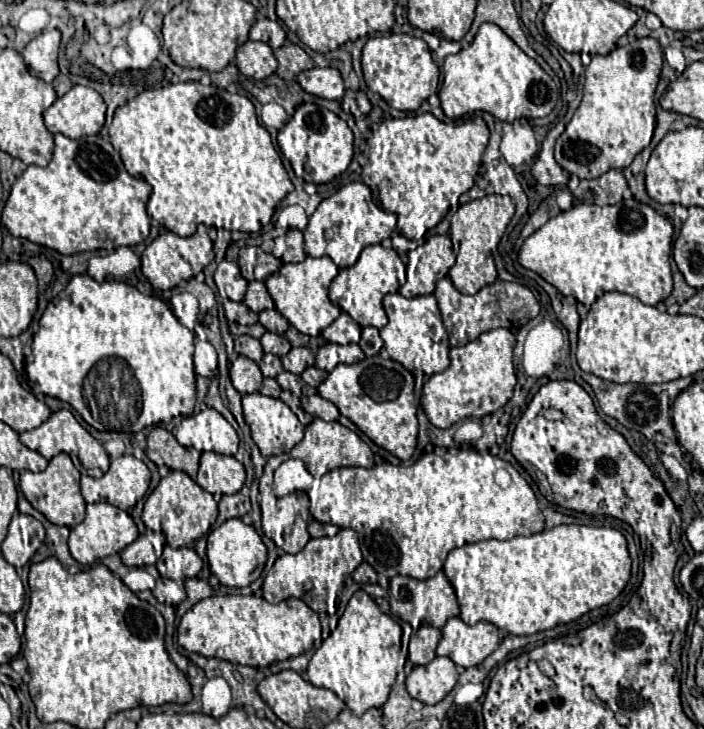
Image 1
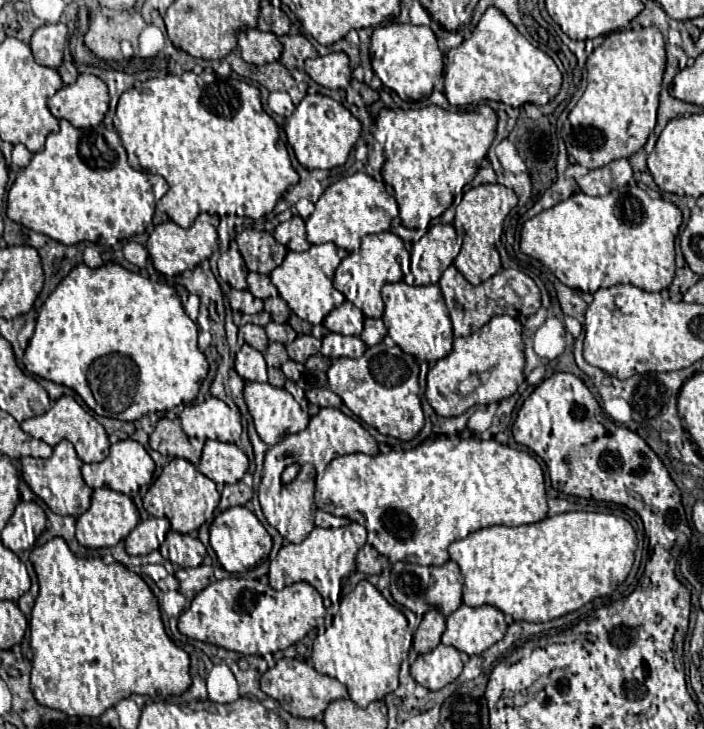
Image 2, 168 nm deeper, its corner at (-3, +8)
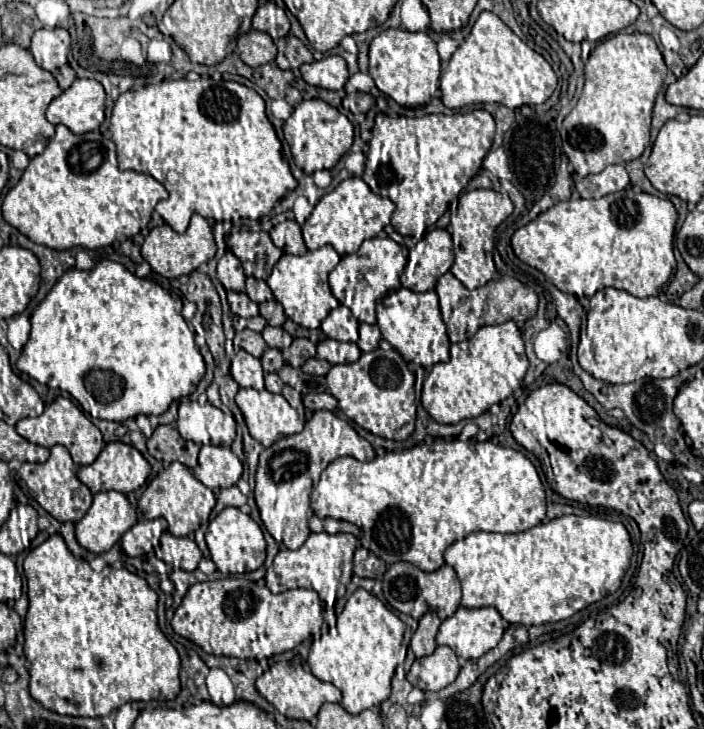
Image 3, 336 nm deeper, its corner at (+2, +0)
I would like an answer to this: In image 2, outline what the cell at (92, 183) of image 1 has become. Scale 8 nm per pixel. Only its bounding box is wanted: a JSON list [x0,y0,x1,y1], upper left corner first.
[7,120,165,246]

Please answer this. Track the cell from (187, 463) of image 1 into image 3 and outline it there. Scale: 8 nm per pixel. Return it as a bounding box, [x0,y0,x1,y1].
[147,426,200,468]

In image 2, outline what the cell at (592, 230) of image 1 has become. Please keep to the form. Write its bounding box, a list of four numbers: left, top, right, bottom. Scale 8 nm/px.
[521,186,681,292]

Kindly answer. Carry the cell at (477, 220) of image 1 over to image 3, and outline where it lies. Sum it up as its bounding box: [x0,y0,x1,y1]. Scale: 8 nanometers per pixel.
[448,190,514,290]

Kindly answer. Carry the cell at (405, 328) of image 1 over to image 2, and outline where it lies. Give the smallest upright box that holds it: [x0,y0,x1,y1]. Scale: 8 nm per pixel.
[381,282,453,362]

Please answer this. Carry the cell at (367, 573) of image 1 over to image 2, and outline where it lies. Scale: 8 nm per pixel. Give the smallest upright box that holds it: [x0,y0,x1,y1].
[357,544,387,574]

